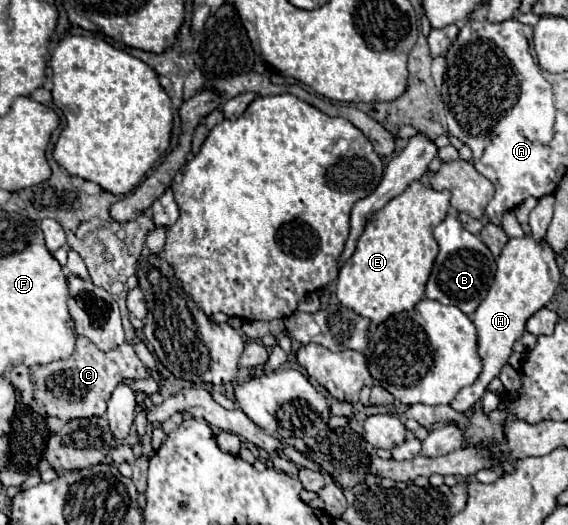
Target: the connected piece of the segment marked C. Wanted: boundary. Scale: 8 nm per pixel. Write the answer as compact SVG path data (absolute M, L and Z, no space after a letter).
M86 337L76 339L76 349L68 359L54 361L50 365L34 365L30 369L32 369L32 385L34 385L34 405L42 409L46 415L56 417L60 421L102 417L106 413L106 405L116 385L124 381L152 377L152 369L148 369L138 359L138 355L134 353L128 341L104 353L96 345L92 345L92 341L88 341Z

